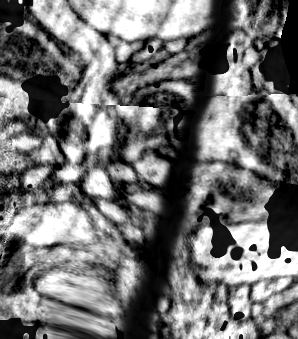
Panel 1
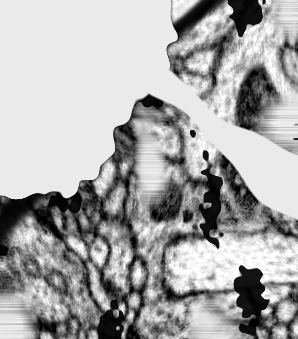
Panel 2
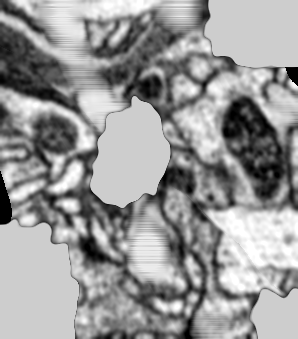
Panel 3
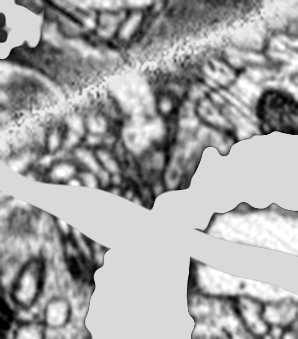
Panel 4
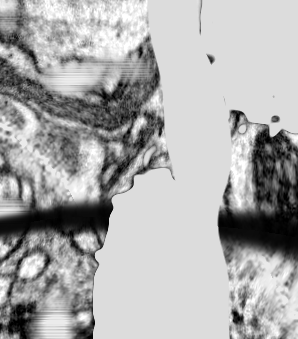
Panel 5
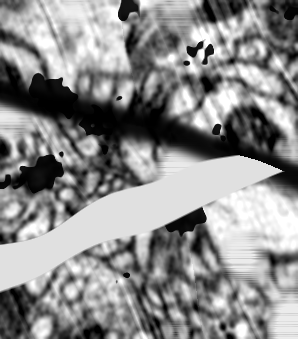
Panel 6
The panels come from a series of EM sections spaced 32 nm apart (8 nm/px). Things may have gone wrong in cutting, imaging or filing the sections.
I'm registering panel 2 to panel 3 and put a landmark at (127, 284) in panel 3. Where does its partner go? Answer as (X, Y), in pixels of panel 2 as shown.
(81, 276)

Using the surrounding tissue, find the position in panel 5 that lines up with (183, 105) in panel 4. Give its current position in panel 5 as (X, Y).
(121, 179)

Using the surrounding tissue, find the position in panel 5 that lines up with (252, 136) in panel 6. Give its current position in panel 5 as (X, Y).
(279, 166)

